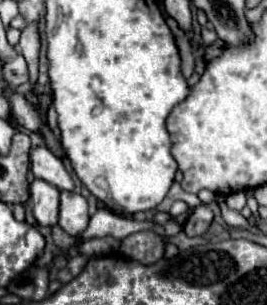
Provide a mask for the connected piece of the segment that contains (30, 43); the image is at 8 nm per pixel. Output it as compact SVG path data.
M32 23L22 29L20 37L20 53L24 55L28 63L28 73L30 73L30 83L34 85L38 81L38 53L40 53L40 37L38 37L38 25Z

